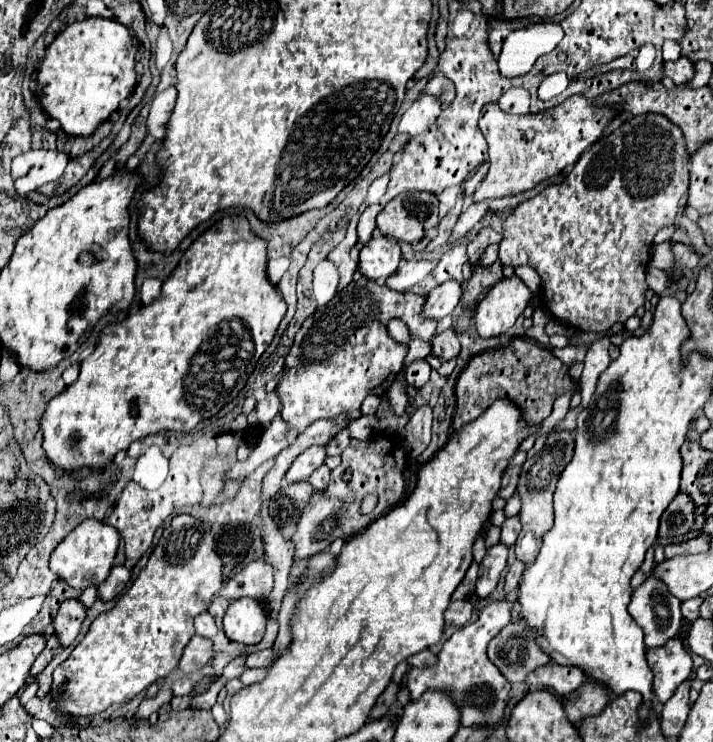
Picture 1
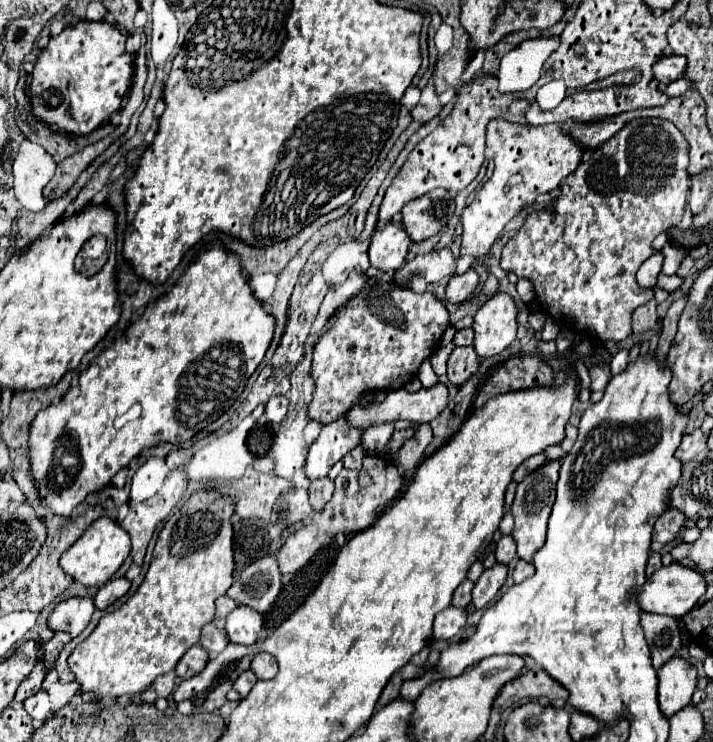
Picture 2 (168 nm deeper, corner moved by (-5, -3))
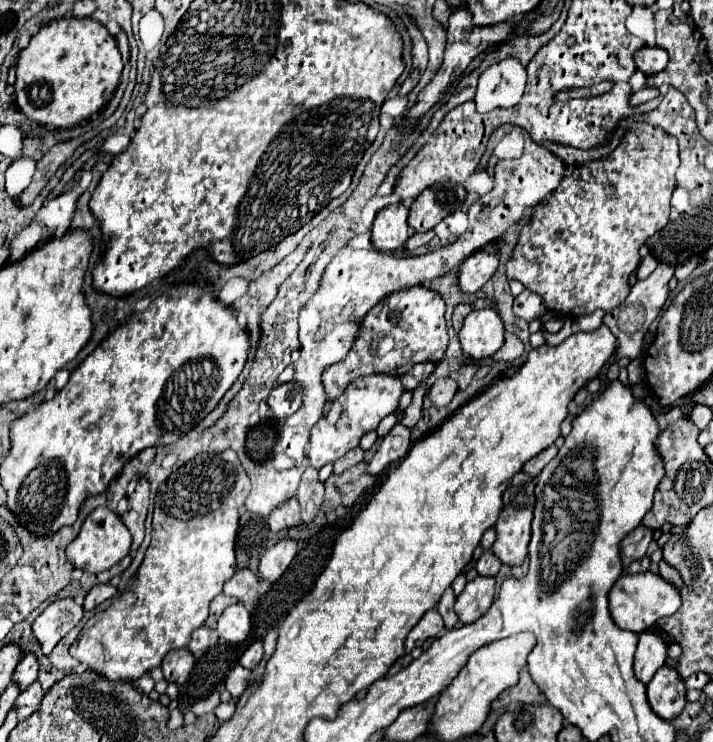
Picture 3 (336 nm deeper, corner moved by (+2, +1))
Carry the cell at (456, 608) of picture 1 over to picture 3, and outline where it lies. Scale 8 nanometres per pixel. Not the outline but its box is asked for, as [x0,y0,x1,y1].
[405,608,445,654]

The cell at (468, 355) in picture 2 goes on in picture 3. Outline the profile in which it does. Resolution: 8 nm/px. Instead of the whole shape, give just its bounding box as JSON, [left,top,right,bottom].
[481,336,523,364]

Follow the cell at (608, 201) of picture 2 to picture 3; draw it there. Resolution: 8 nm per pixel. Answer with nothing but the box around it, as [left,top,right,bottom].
[507,122,679,318]

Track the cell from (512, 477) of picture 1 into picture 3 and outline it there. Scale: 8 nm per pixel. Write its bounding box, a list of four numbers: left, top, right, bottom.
[523,446,557,476]

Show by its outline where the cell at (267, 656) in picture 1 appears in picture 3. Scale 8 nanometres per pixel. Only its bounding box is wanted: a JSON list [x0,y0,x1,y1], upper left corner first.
[239,640,263,670]

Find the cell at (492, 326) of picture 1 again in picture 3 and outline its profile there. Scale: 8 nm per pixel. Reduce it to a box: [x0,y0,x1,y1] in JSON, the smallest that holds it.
[457,310,505,360]

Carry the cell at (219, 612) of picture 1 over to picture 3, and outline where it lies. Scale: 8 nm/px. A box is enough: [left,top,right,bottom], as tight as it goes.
[207,594,239,628]

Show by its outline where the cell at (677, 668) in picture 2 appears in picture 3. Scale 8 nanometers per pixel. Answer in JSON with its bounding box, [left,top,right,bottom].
[647,666,687,722]

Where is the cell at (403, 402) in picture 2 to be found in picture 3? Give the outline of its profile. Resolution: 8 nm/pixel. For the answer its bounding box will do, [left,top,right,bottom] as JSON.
[429,378,457,408]

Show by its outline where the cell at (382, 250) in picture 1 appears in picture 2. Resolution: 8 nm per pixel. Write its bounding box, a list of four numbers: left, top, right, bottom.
[370,222,412,272]

